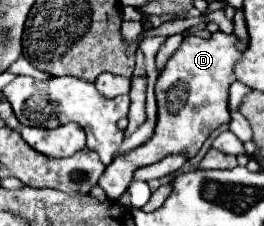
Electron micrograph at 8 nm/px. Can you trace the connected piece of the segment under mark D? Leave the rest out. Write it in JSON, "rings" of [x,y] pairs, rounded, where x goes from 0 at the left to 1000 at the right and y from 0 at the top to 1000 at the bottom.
{"rings":[[[818,137],[795,173],[765,173],[742,155],[705,155],[674,226],[636,261],[621,314],[591,358],[591,447],[598,447],[598,553],[583,606],[538,650],[492,668],[485,686],[439,695],[386,765],[371,819],[402,845],[417,881],[455,872],[500,765],[523,739],[568,730],[606,695],[644,677],[712,677],[735,695],[780,606],[833,553],[871,535],[864,500],[864,394],[894,358],[886,288],[917,235],[894,217],[894,164]]]}

